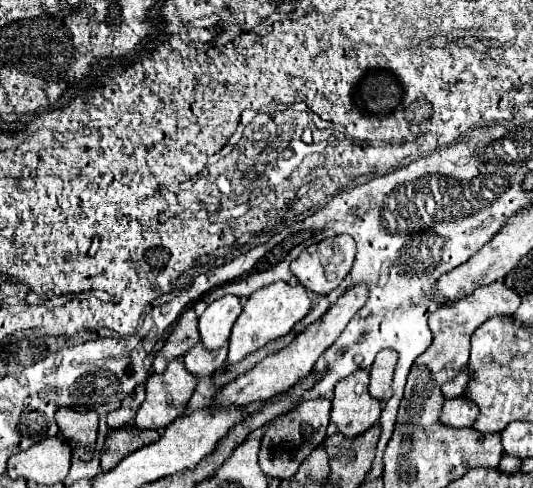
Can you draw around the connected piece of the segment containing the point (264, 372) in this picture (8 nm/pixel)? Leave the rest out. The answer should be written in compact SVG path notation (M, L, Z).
M357 283L357 285L349 287L337 299L337 303L329 307L329 311L319 321L313 321L285 349L281 349L275 355L267 355L261 363L257 363L257 367L253 367L245 375L239 375L237 379L233 379L233 383L225 385L223 391L221 391L221 395L215 399L215 403L217 405L229 405L229 403L249 405L249 403L255 403L255 401L267 401L267 399L271 399L271 397L287 391L289 387L293 387L293 383L297 383L299 379L303 379L313 369L315 361L325 353L325 349L335 343L335 339L341 335L341 331L355 317L355 313L365 305L367 299L369 299L369 287L367 287L367 283Z

